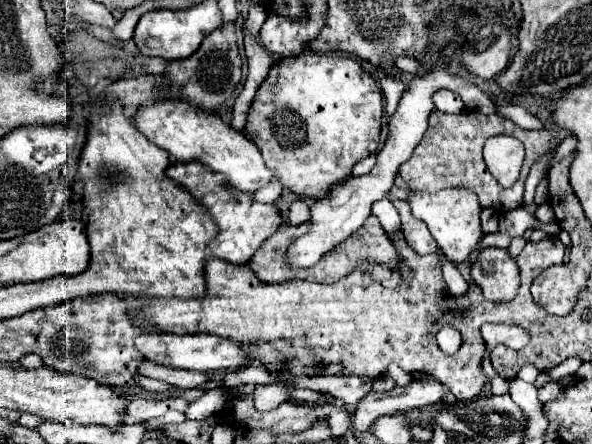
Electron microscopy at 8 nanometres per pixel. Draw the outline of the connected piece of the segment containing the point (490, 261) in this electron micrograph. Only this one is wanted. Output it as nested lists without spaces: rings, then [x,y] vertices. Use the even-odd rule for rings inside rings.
[[[482,248],[470,274],[482,294],[492,302],[512,300],[520,286],[516,262],[502,248]]]

